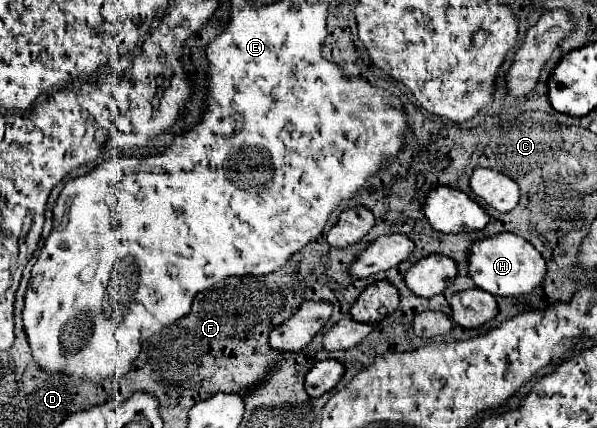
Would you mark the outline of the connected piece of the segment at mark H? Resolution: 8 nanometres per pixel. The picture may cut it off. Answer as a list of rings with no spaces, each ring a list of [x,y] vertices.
[[[497,234],[473,244],[469,254],[469,274],[481,290],[493,296],[517,296],[537,290],[537,286],[543,284],[547,266],[545,258],[527,240],[515,234]]]

